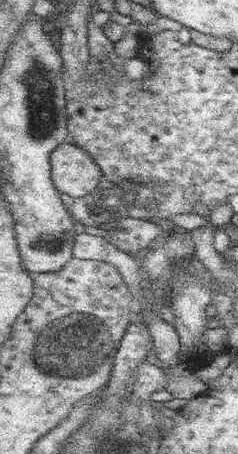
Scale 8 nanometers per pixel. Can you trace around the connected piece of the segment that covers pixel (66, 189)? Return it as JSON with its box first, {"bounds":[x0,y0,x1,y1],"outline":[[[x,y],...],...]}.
{"bounds":[52,140,106,200],"outline":[[[73,140],[60,145],[52,155],[53,178],[60,192],[74,197],[75,200],[86,199],[96,189],[106,185],[103,168],[94,157]]]}

